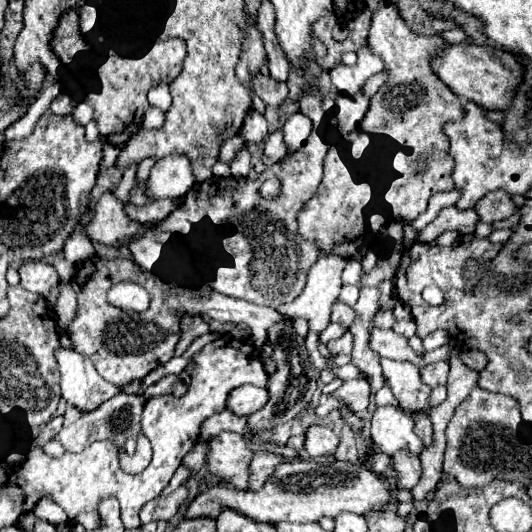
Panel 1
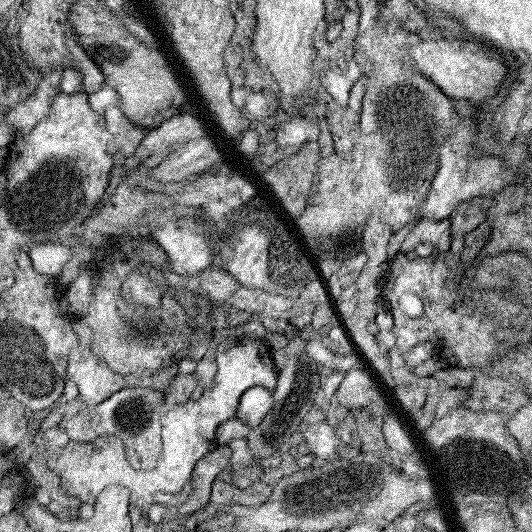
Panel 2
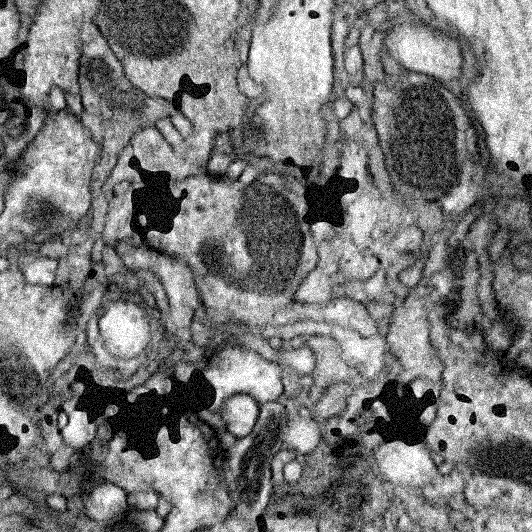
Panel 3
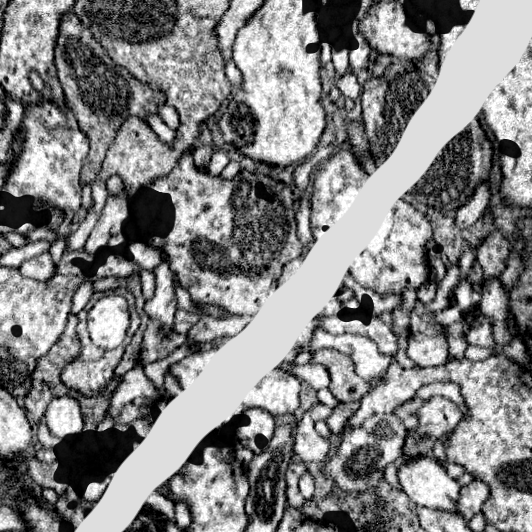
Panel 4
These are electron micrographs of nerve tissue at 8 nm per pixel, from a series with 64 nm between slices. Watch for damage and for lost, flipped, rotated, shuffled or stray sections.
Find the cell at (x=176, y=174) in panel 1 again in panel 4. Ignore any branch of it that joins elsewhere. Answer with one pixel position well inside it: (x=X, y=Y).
(x=116, y=215)

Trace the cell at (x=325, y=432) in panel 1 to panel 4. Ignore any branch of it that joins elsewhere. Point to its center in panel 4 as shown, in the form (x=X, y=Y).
(x=311, y=447)

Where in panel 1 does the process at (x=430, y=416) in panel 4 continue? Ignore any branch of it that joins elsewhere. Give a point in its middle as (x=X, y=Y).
(x=437, y=375)

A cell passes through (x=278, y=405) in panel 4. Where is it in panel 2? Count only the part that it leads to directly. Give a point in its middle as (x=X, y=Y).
(x=188, y=431)

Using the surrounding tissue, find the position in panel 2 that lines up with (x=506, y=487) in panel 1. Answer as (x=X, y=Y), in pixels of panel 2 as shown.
(x=483, y=500)

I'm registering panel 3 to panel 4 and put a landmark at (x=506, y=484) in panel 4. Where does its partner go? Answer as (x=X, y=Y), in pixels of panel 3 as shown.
(x=488, y=470)

